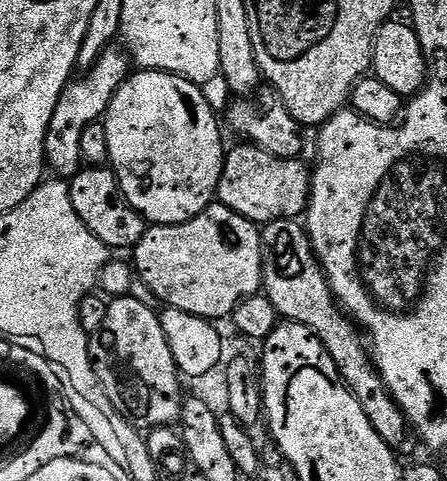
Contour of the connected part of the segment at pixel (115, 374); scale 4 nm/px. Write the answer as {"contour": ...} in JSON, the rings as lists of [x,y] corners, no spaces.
{"contour":[[[136,295],[112,298],[107,304],[107,319],[103,319],[101,332],[89,338],[89,349],[94,373],[100,377],[103,389],[112,394],[111,405],[118,414],[128,414],[130,409],[132,420],[142,421],[148,427],[173,427],[180,422],[183,376],[153,305],[143,303]]]}

